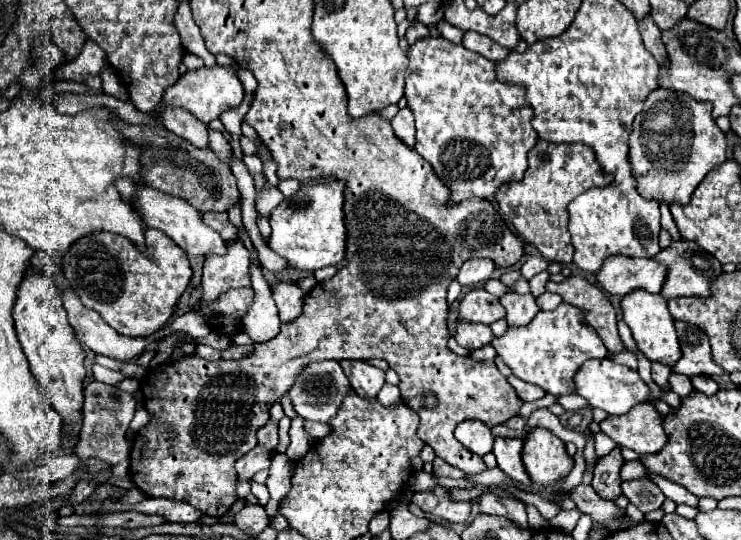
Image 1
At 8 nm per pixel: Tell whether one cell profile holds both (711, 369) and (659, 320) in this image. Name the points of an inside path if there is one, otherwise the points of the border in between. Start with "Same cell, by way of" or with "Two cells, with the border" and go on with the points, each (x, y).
Two cells, with the border (671, 367), (671, 365), (674, 365), (681, 358), (681, 348), (679, 343), (679, 336), (676, 332), (675, 321)

